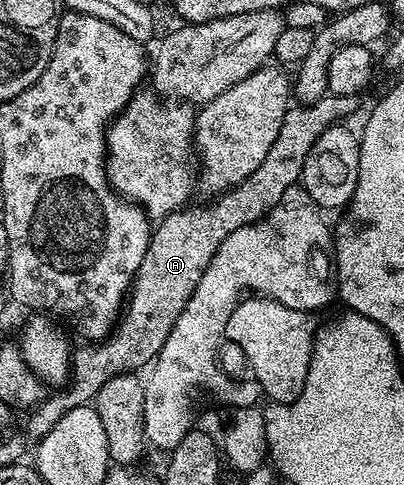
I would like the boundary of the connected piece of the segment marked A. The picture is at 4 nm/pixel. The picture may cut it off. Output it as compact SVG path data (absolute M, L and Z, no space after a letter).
M328 93L317 102L290 105L287 116L283 116L283 128L279 128L279 136L275 136L275 144L271 144L271 152L267 152L263 164L259 164L247 180L216 195L210 206L190 205L173 210L156 223L149 235L147 256L143 256L143 264L139 264L139 272L133 278L113 333L104 341L81 344L72 351L68 381L54 389L40 406L28 411L26 418L29 419L25 422L27 437L43 439L71 409L90 405L107 380L120 374L144 371L156 359L179 320L179 312L183 312L203 272L207 272L207 264L211 264L211 256L215 256L219 244L223 244L235 228L257 222L281 203L283 192L300 183L307 152L311 152L315 140L319 140L327 128L345 120L341 118L355 113L357 102L356 97Z

